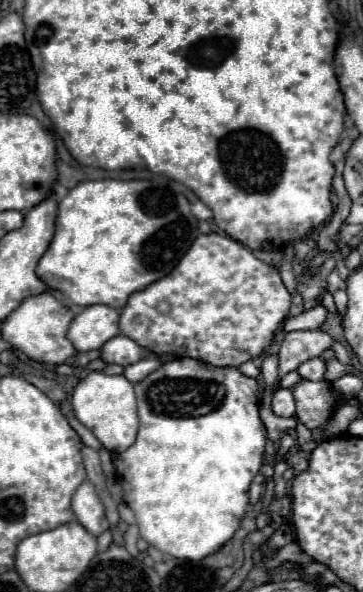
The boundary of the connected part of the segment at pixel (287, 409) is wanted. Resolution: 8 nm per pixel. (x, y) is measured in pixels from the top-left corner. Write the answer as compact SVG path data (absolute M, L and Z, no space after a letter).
M285 388L275 390L275 394L273 394L273 412L277 416L283 416L283 418L293 418L295 416L295 400L293 400L291 390L285 390Z

